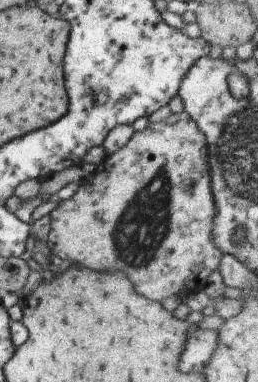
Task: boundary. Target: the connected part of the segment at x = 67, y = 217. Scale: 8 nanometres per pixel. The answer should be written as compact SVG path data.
M183 117L170 124L166 124L164 121L148 123L141 131L133 132L130 139L116 153L105 156L101 162L95 165L96 171L87 180L79 182L78 189L70 198L59 200L56 207L49 213L50 221L45 250L60 259L71 259L71 264L78 263L78 265L94 269L94 271L124 271L128 275L128 279L132 281L134 291L148 299L154 299L154 301L162 301L165 297L182 293L182 291L184 293L188 291L190 294L203 289L206 277L217 269L222 254L219 249L216 249L211 236L215 207L210 187L207 152L204 134L190 118Z

